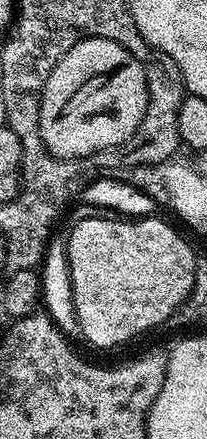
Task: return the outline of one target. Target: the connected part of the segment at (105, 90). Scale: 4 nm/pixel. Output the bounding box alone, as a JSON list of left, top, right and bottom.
[38,38,148,162]

